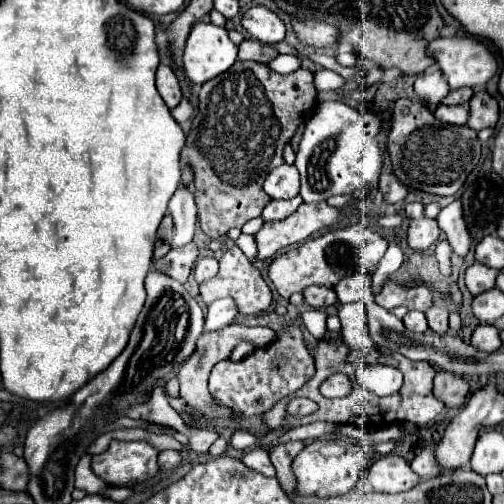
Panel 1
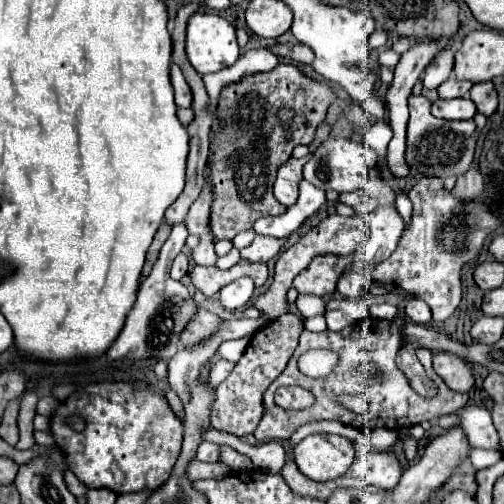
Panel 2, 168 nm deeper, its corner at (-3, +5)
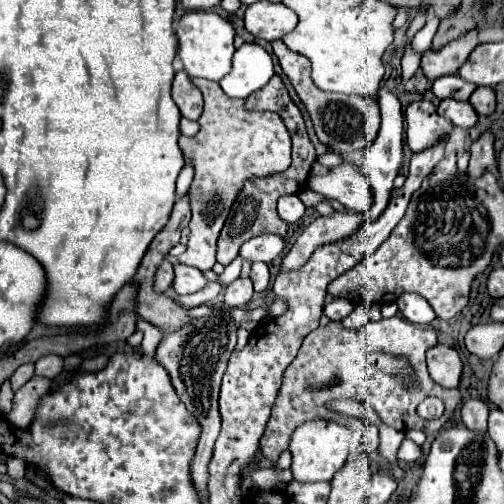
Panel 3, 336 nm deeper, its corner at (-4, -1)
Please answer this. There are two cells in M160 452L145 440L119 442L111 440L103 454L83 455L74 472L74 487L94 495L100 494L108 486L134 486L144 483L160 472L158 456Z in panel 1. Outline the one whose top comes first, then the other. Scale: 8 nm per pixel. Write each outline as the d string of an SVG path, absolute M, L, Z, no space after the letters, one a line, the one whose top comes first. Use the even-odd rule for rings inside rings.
M111 440L103 454L93 455L91 470L108 486L134 486L160 472L160 452L145 440Z
M83 455L74 472L74 487L94 495L100 494L108 484L102 482L91 470L91 455Z

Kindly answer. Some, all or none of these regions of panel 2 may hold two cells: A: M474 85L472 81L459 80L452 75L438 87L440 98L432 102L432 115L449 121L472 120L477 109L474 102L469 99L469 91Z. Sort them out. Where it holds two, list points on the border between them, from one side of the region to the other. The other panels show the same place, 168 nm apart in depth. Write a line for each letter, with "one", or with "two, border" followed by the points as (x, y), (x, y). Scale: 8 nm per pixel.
A: two, border (440, 98), (454, 98), (468, 98)

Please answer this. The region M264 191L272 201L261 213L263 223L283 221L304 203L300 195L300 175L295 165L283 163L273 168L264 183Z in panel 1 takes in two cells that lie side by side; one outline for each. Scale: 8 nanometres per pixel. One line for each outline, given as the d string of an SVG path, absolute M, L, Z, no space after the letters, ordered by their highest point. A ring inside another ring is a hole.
M283 163L282 166L273 168L263 188L272 200L290 199L300 195L300 175L297 167Z
M301 195L290 199L272 200L268 206L265 206L260 217L263 219L263 223L283 221L294 214L301 203L304 203Z

